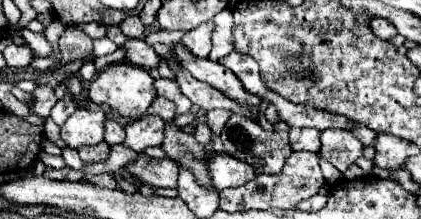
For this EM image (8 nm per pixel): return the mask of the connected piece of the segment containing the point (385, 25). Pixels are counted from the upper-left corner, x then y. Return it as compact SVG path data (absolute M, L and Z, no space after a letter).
M374 18L372 20L372 30L374 30L376 36L380 36L384 40L392 40L398 34L396 26L392 26L392 22L388 22L386 18Z

